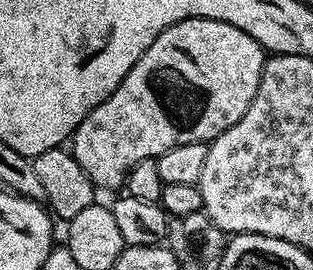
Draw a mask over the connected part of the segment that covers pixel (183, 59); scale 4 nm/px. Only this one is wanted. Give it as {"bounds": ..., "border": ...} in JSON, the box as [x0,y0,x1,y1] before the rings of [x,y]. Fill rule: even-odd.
{"bounds":[70,16,265,189],"border":[[[195,16],[162,30],[162,34],[150,42],[150,50],[146,50],[146,54],[134,62],[130,74],[122,78],[118,90],[114,90],[106,102],[90,110],[76,127],[70,137],[72,156],[97,189],[123,189],[129,170],[138,166],[138,162],[155,160],[166,154],[166,150],[174,150],[174,146],[186,146],[186,142],[208,144],[230,130],[230,126],[246,114],[250,102],[254,102],[265,59],[263,46],[254,42],[250,34],[238,30],[238,26],[226,22]]]}

